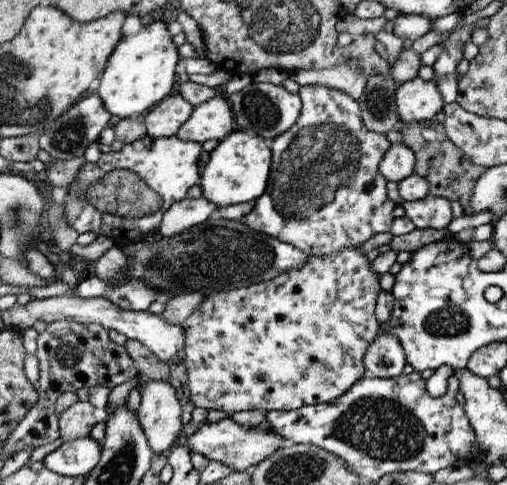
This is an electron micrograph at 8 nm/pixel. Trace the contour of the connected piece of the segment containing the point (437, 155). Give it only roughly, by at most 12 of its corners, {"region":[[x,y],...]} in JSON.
{"region":[[441,118],[400,122],[429,194],[472,215],[475,165],[445,133]]}

